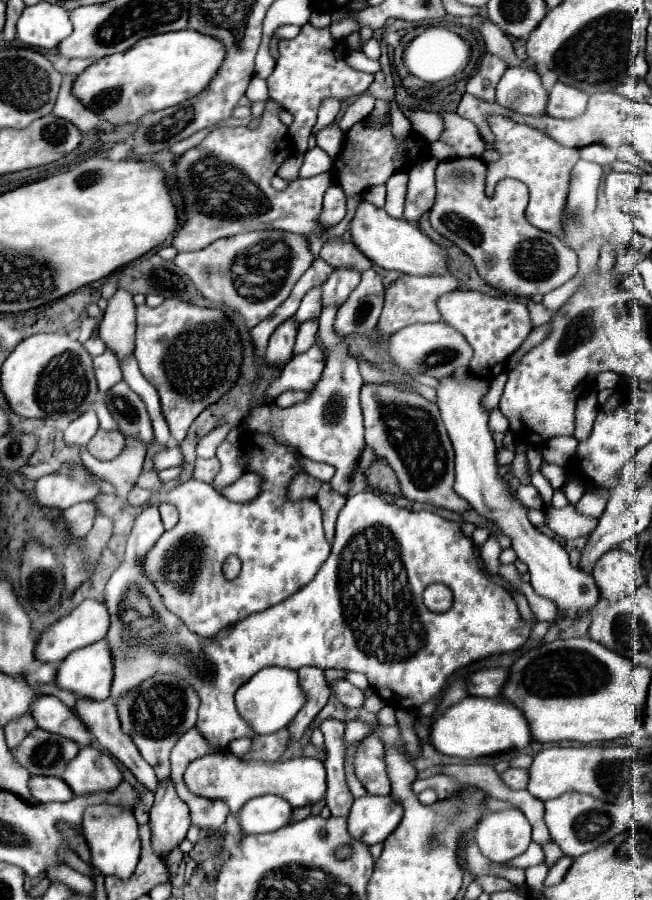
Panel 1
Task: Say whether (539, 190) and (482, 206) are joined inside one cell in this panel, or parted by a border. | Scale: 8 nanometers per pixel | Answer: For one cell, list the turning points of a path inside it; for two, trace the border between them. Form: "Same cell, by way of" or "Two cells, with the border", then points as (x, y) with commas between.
Two cells, with the border (507, 179), (521, 181), (522, 183), (525, 183), (528, 186), (529, 203), (526, 207), (525, 215)

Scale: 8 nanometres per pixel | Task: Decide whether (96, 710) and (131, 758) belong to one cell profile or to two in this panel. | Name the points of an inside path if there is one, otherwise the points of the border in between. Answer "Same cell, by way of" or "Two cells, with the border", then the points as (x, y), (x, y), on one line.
Same cell, by way of (107, 738)

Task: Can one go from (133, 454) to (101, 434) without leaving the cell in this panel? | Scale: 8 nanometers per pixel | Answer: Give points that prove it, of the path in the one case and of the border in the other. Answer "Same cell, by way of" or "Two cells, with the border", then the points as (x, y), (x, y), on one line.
Two cells, with the border (85, 448), (87, 453), (96, 459), (112, 460), (121, 455), (123, 448), (125, 448), (125, 438)

